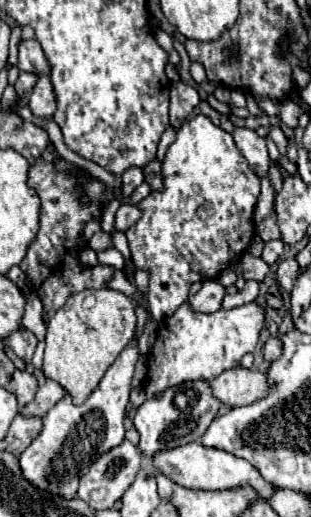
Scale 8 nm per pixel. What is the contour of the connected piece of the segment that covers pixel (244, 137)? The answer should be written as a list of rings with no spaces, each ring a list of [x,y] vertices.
[[[235,127],[231,135],[235,139],[237,149],[243,153],[243,157],[249,161],[249,165],[253,165],[253,171],[259,177],[265,177],[267,167],[269,167],[269,153],[267,153],[265,139],[247,127]]]

